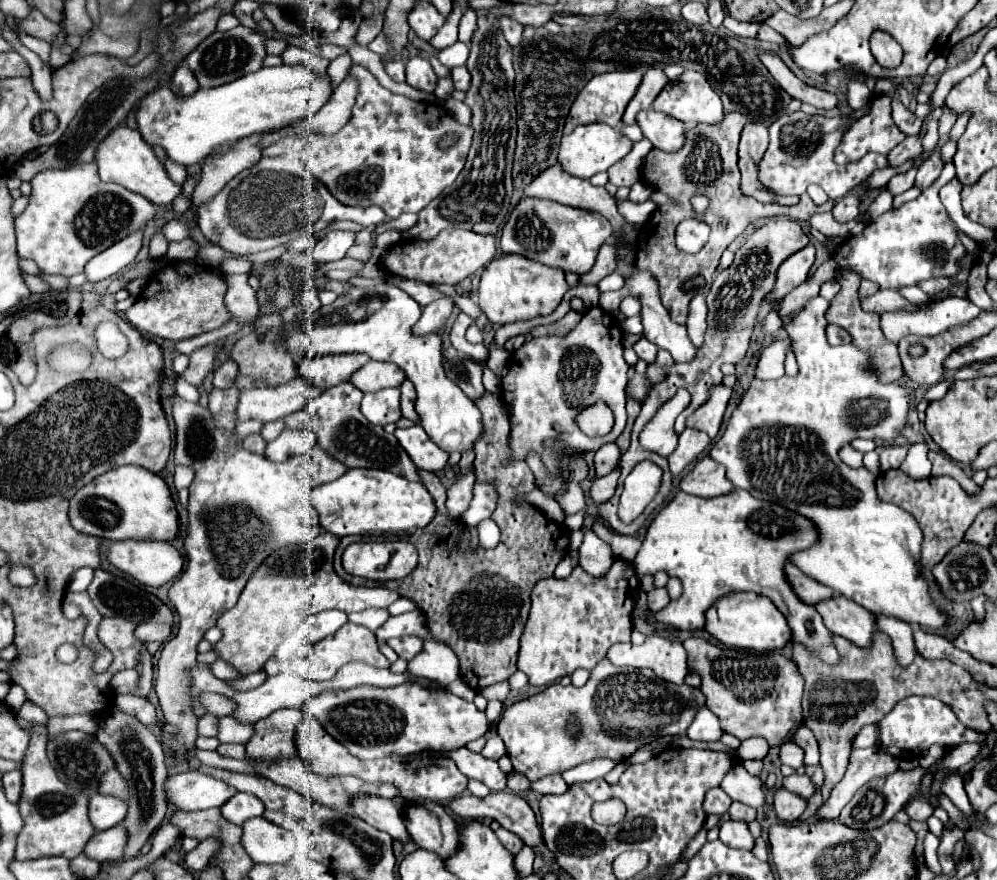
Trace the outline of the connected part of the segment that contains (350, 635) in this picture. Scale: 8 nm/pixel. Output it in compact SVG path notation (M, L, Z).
M343 624L335 634L319 640L315 644L315 652L311 656L311 664L309 664L309 674L305 674L305 678L311 678L311 680L329 680L335 676L335 672L343 666L343 664L349 664L353 660L361 660L365 664L371 664L375 668L389 668L389 660L379 652L379 644L377 644L377 638L371 630L359 626L359 624Z

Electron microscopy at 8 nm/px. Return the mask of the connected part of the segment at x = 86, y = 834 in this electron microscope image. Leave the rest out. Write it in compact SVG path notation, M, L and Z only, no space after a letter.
M35 726L35 730L39 730L39 734L31 736L31 744L25 752L21 768L23 792L19 798L19 810L25 824L17 838L15 860L33 860L47 856L63 856L73 860L83 852L85 844L95 834L95 828L87 816L89 796L83 792L75 792L73 788L67 788L67 784L63 784L55 776L55 768L51 768L51 762L45 754L47 730L45 726Z

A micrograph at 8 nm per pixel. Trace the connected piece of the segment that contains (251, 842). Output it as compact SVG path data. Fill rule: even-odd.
M263 816L243 824L241 844L255 864L283 864L293 856L293 834ZM265 834L265 836L263 836Z

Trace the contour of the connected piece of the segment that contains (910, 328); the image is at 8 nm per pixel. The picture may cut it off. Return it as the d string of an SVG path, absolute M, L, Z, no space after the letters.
M943 298L943 300L937 300L931 308L921 308L919 312L887 312L887 314L882 314L880 326L889 342L899 344L899 340L905 336L929 338L929 336L941 334L953 326L967 326L975 316L979 316L979 312L981 310L973 302L969 302L967 298Z

